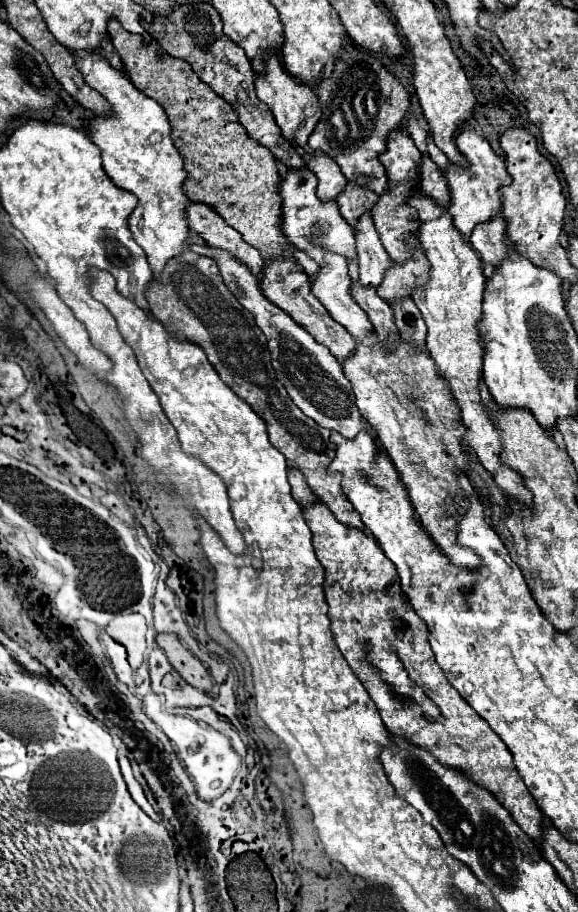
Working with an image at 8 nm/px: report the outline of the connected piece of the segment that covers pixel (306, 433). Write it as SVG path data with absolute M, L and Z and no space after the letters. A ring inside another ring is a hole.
M190 250L184 252L180 260L168 262L168 268L160 272L160 280L150 280L146 288L146 300L150 304L150 312L168 328L172 328L178 338L200 344L220 378L242 400L252 404L258 416L264 416L270 442L284 454L292 468L304 474L318 500L322 500L340 522L364 530L360 514L340 488L338 476L326 474L326 466L334 460L336 452L336 446L330 442L330 430L320 428L314 420L308 420L308 416L304 416L300 408L292 404L286 388L272 372L264 334L260 328L256 328L256 322L248 310L240 306L240 302L226 288L216 262Z

